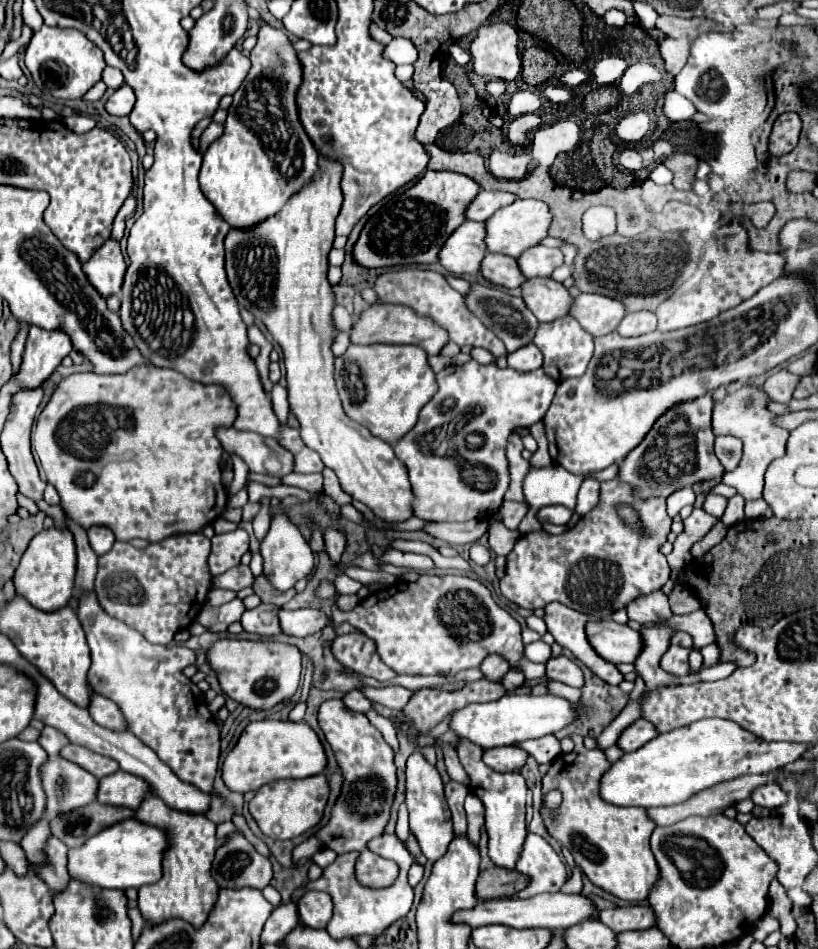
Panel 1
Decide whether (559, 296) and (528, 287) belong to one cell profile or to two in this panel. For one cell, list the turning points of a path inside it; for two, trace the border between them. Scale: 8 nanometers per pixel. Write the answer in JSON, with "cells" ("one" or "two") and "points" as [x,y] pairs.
{"cells":"one","points":[[544,292]]}

